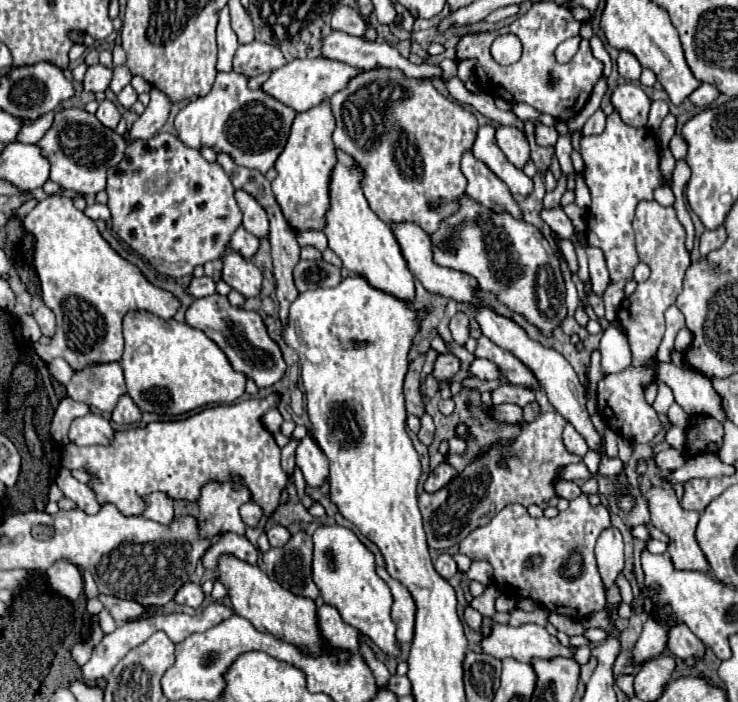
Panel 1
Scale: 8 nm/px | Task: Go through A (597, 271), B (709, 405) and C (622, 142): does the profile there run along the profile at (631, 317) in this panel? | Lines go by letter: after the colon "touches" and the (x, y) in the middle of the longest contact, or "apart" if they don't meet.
A: apart
B: touches (655, 371)
C: touches (633, 228)

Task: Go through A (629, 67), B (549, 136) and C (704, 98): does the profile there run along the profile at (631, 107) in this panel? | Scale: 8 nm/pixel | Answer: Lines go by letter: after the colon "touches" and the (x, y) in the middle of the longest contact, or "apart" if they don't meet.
A: touches (629, 81)
B: apart
C: apart

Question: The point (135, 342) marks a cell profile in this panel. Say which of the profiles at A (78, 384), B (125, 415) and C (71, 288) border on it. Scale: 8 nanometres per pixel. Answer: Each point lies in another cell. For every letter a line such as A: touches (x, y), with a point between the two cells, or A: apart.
A: touches (124, 377)
B: touches (134, 402)
C: touches (132, 311)

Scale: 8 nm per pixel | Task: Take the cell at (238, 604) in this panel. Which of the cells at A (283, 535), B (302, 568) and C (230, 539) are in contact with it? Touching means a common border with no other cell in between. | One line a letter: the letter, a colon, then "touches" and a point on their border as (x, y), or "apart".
A: apart
B: touches (284, 587)
C: touches (235, 557)

